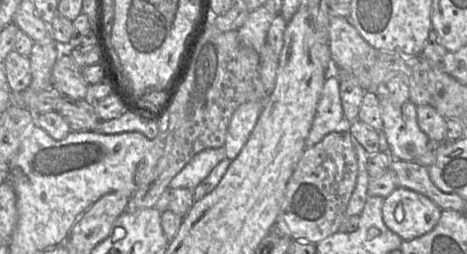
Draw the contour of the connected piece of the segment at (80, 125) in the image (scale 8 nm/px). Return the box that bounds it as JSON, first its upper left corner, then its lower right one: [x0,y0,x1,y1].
[56,95,101,132]

